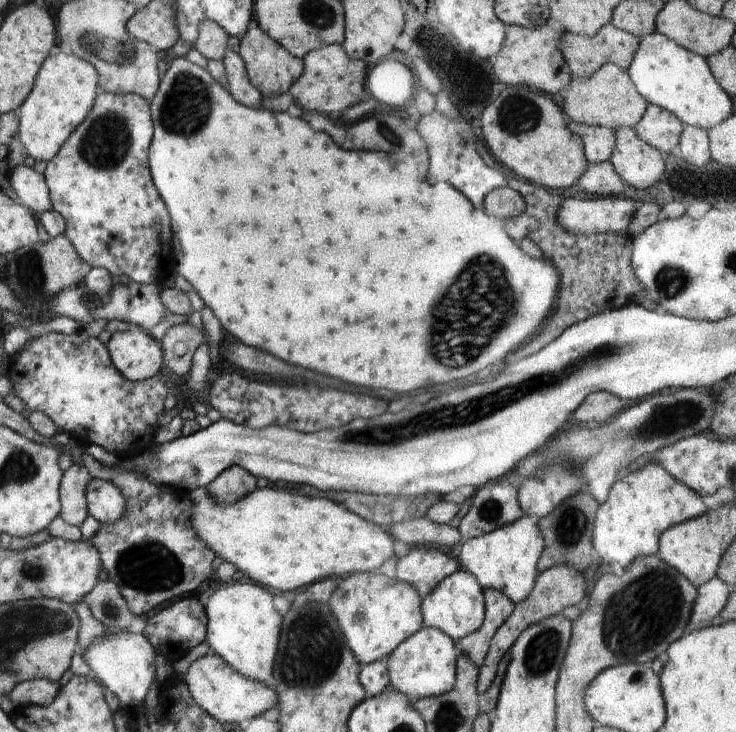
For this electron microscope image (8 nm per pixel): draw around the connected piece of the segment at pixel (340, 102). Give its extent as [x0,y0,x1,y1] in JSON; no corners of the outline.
[290,44,371,113]

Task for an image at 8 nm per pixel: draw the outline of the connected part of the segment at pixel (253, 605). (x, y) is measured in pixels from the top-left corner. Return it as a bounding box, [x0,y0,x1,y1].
[204,582,283,690]

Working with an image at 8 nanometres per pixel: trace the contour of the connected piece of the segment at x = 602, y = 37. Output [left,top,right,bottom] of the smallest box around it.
[560,24,640,78]

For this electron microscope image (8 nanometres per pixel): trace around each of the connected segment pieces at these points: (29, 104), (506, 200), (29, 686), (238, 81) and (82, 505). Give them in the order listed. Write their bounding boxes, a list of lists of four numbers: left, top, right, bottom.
[[17,49,99,162],[483,186,527,220],[5,679,60,706],[222,51,263,108],[59,463,92,527]]

